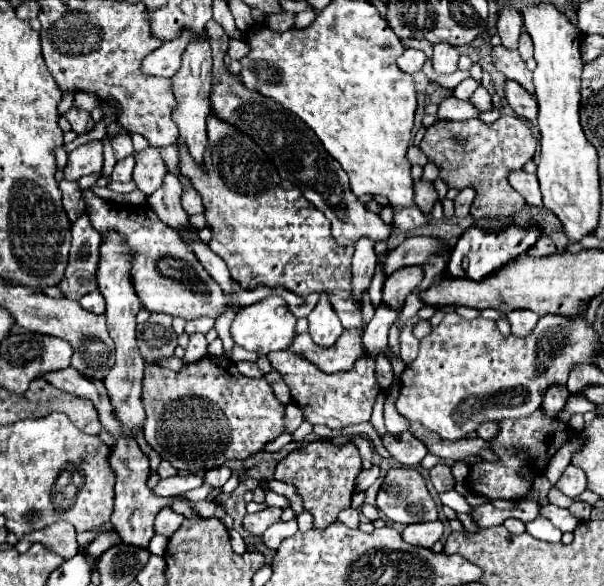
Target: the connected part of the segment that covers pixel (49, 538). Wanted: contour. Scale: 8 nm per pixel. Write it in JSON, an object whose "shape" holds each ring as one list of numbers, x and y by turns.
{"shape":[[53,523,51,527,33,533,33,541,45,543,53,553,61,555,63,559,71,559,71,555,79,553,75,529,71,527,71,523]]}

